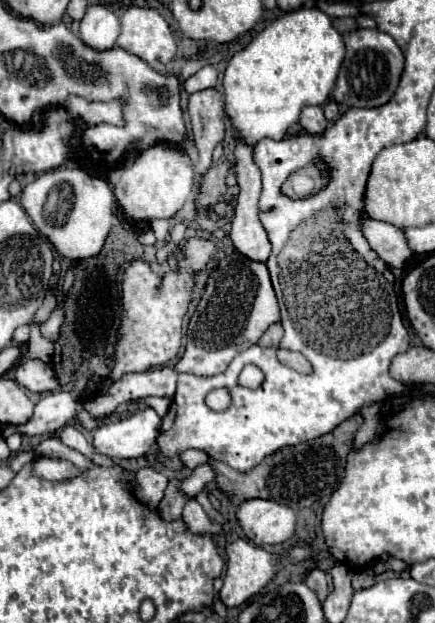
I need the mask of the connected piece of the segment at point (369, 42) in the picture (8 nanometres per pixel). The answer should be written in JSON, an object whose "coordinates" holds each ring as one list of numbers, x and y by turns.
{"coordinates":[[355,30,345,34,345,48,347,54,333,88,335,102,349,108,377,108,387,104,403,72,403,52,395,40,381,30]]}

